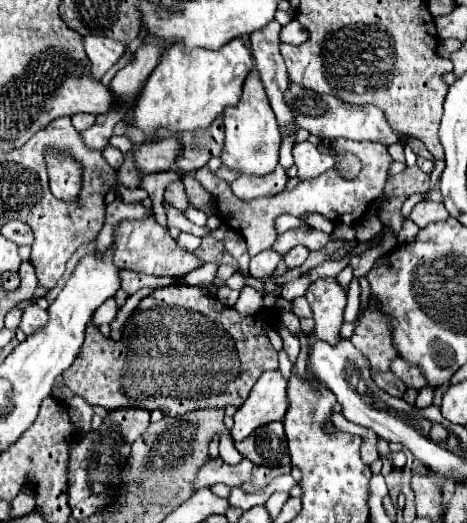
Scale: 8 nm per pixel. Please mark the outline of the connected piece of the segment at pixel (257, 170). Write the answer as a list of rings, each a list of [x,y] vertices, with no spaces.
[[[255,69],[245,79],[243,95],[235,107],[227,107],[221,115],[225,123],[225,147],[221,151],[221,163],[231,173],[249,175],[249,177],[265,177],[275,171],[279,165],[279,147],[281,147],[281,133],[275,123],[275,115],[267,103],[267,95],[263,85],[259,83],[259,75]]]

